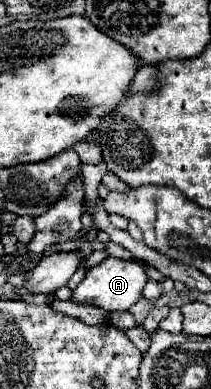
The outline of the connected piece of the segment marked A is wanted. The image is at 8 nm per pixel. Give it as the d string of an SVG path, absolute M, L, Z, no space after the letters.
M107 257L99 265L91 267L85 279L73 289L73 301L77 303L93 303L105 311L127 311L131 305L139 301L143 295L143 287L147 285L149 265L143 259L117 259Z

